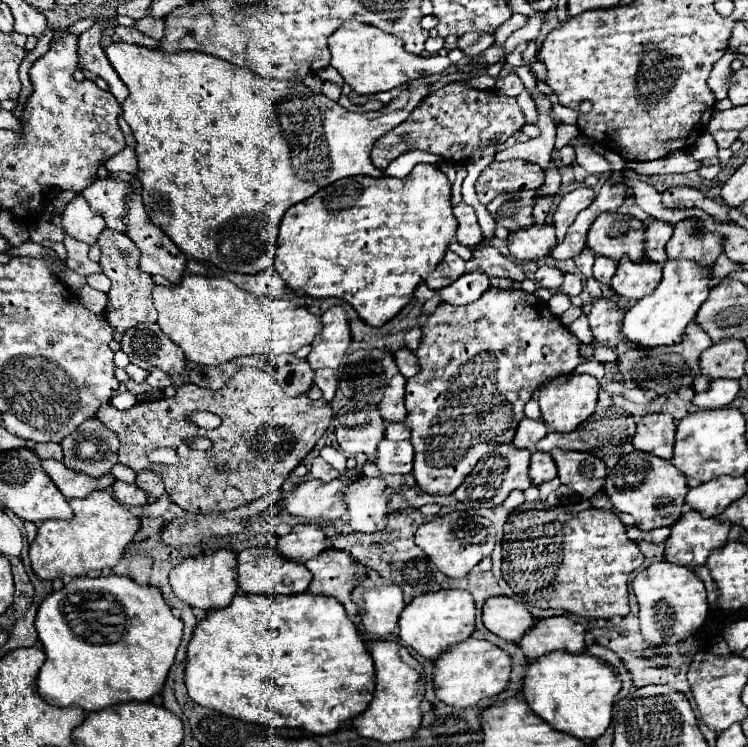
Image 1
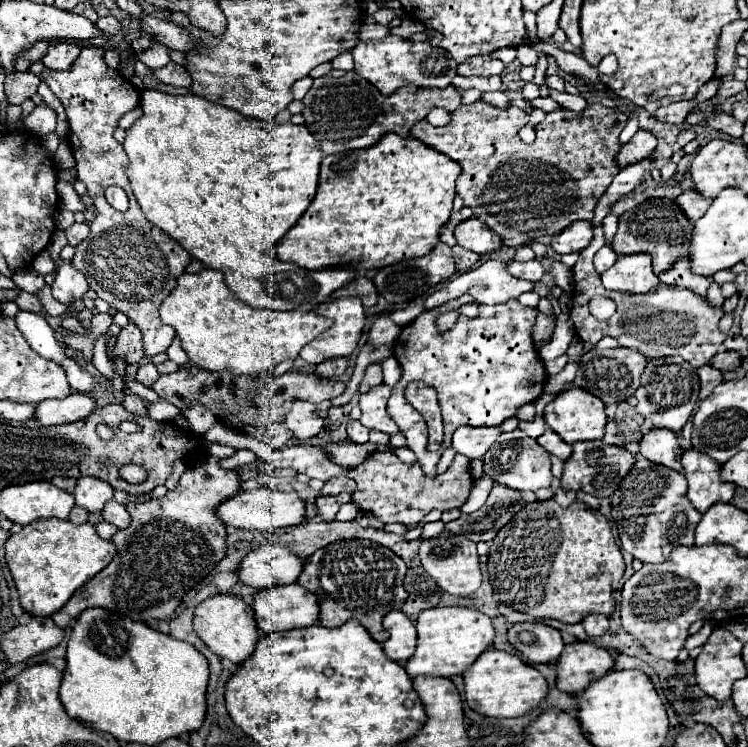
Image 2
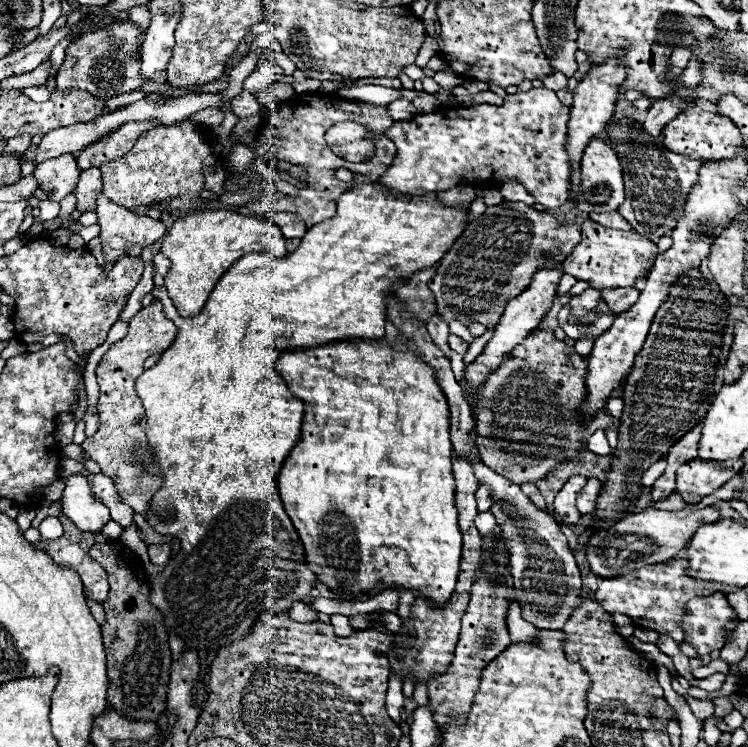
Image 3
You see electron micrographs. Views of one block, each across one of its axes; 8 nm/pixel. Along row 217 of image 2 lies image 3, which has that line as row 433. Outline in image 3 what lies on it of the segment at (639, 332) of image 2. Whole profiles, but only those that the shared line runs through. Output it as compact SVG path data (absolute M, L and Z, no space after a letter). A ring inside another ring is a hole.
M598 430L592 434L592 438L588 440L588 450L594 452L594 454L600 454L600 456L606 456L606 454L612 454L612 448L608 446L608 440L606 440L606 432L604 430Z

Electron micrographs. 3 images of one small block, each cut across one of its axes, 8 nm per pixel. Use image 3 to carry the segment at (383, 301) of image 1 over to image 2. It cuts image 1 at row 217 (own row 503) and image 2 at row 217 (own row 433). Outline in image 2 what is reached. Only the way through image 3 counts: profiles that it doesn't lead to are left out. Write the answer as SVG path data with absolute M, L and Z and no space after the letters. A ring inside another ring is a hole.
M386 134L366 150L350 150L326 156L320 164L318 192L306 214L278 242L276 256L282 262L292 262L308 270L322 266L352 266L356 270L382 268L400 260L426 256L438 244L438 232L452 214L454 180L460 174L460 164L432 150L412 136Z

